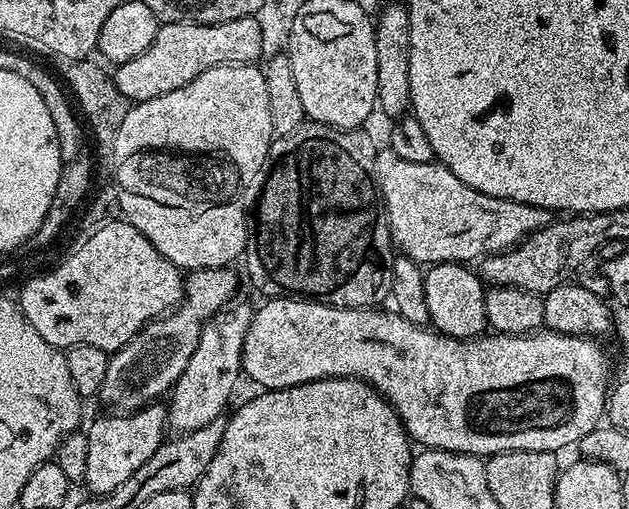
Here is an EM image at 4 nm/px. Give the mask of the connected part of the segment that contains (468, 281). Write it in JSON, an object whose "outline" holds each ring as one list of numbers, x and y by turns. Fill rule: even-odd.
{"outline":[[442,261,425,270,424,295,428,299,430,325,446,337,480,337,487,332,486,290,483,278,457,261]]}

